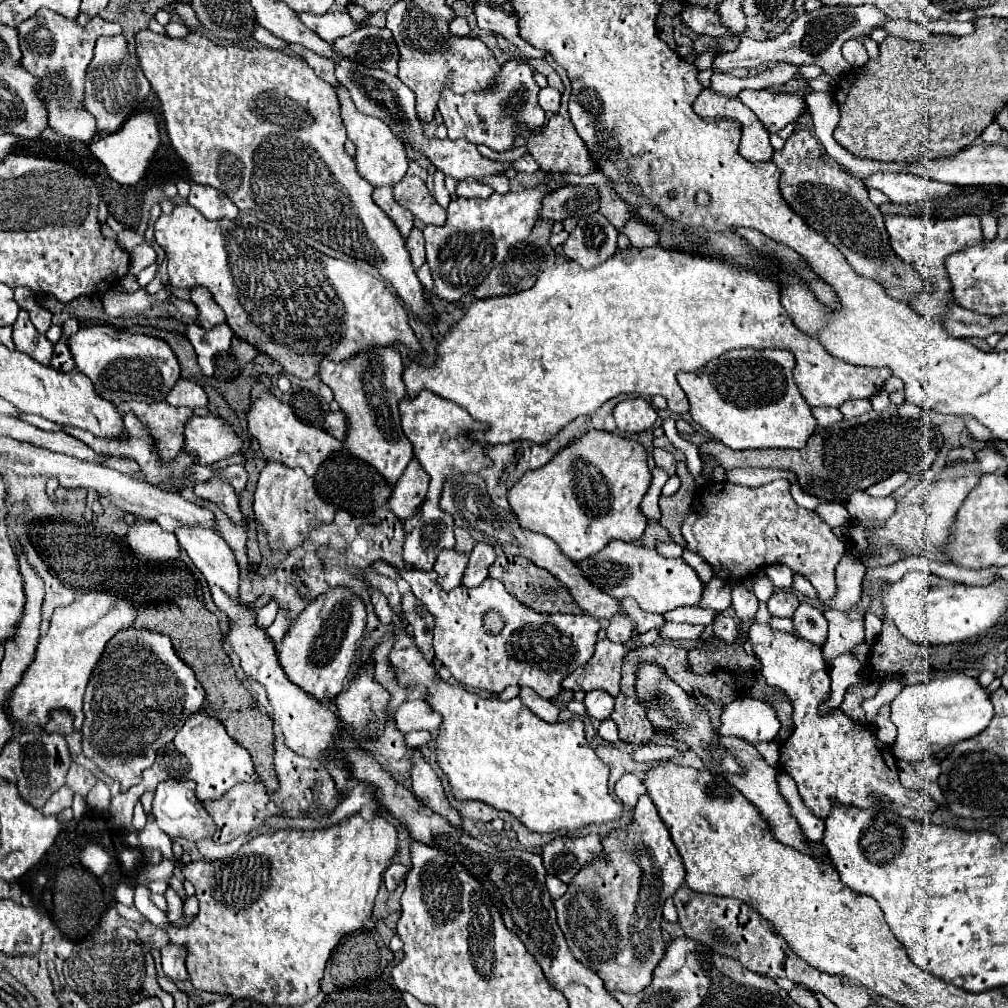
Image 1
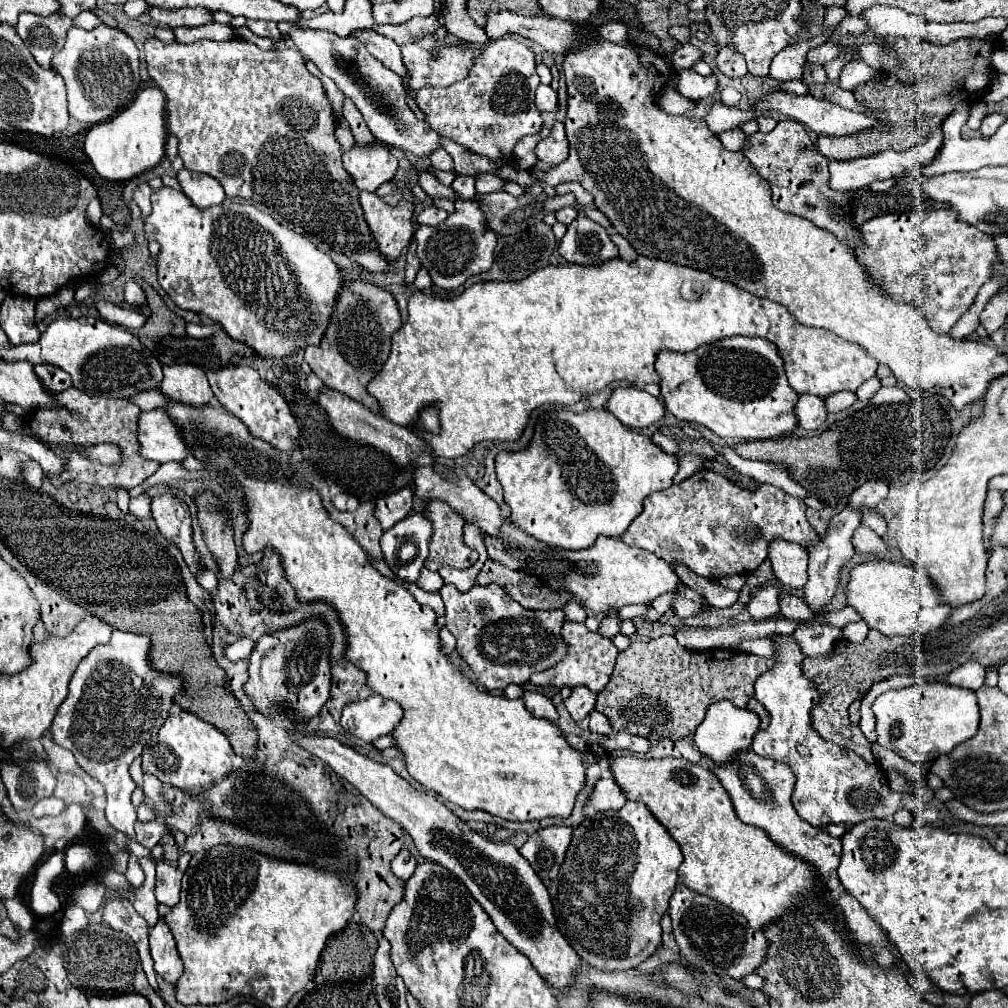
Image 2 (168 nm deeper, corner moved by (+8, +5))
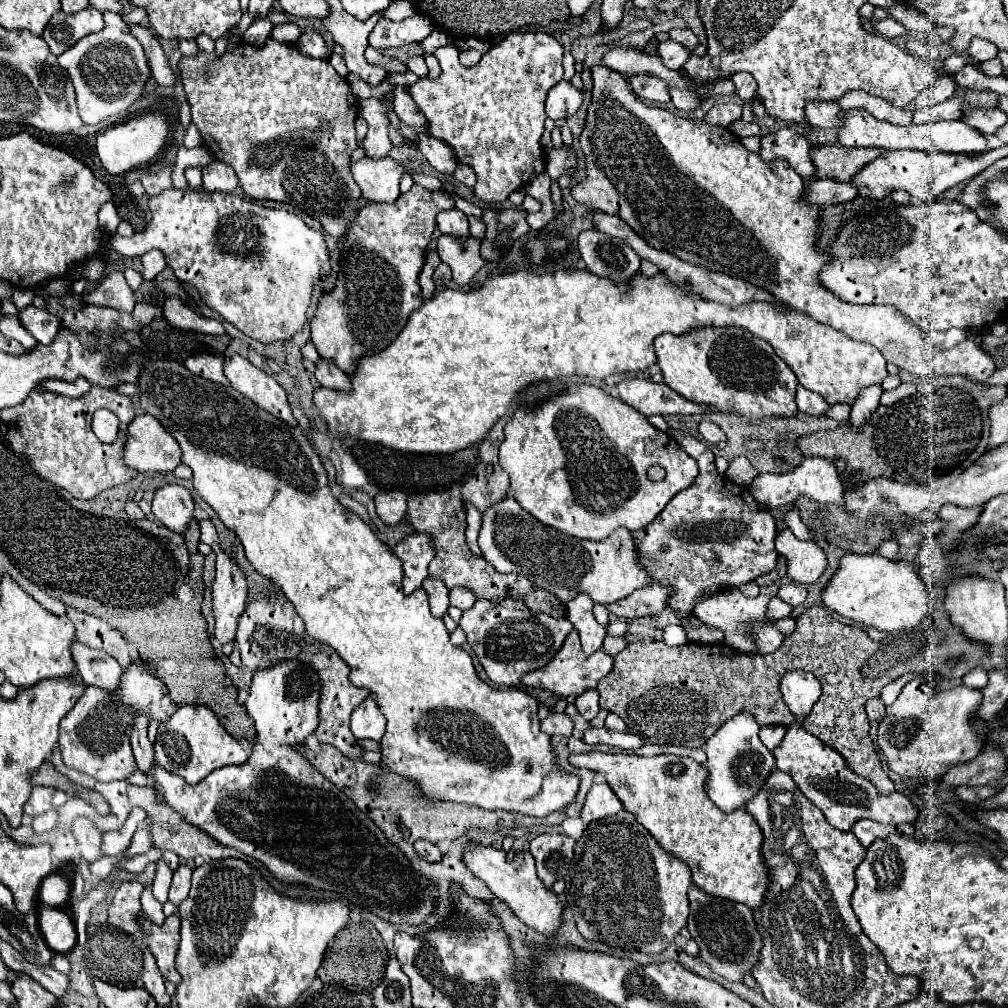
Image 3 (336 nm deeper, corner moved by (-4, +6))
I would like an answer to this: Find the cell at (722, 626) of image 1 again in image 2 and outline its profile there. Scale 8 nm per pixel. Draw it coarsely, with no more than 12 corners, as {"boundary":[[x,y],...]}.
{"boundary":[[684,583],[674,589],[672,607],[680,619],[700,613],[702,597]]}

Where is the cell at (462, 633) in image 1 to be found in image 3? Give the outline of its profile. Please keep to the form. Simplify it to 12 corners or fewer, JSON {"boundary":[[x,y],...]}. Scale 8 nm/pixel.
{"boundary":[[480,598],[460,626],[488,678],[508,688],[550,664],[568,618],[520,598]]}

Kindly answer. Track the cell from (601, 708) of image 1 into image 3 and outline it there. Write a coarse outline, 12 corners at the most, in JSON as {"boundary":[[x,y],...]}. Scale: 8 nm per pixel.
{"boundary":[[586,690],[576,698],[576,708],[584,720],[600,712],[598,690]]}

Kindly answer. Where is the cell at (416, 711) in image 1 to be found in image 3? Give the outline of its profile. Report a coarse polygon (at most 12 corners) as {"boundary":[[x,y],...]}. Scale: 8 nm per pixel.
{"boundary":[[374,696],[352,712],[358,740],[382,740],[386,718]]}

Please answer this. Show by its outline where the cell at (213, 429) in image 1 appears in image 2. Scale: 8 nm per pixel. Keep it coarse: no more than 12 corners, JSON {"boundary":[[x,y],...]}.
{"boundary":[[162,409],[138,417],[138,451],[158,463],[188,455],[180,429]]}

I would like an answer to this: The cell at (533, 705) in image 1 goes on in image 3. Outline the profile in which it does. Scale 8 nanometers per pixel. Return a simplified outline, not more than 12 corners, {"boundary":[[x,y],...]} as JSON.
{"boundary":[[550,712],[542,730],[570,736],[574,724],[564,712]]}

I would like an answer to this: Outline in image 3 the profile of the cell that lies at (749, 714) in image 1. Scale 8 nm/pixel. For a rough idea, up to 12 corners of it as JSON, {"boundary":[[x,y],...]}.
{"boundary":[[750,712],[704,744],[706,792],[742,808],[774,770]]}

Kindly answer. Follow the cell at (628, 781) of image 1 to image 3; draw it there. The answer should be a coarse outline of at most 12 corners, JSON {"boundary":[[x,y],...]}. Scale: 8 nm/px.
{"boundary":[[594,784],[582,808],[584,824],[624,806],[608,784]]}

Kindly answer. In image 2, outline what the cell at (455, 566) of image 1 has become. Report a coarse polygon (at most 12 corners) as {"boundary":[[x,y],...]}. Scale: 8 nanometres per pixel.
{"boundary":[[424,567],[416,585],[434,593],[444,585],[436,571]]}

